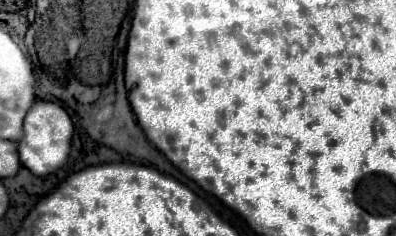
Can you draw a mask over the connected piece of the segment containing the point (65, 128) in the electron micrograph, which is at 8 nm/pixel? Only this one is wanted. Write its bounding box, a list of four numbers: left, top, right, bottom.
[19,100,73,176]

